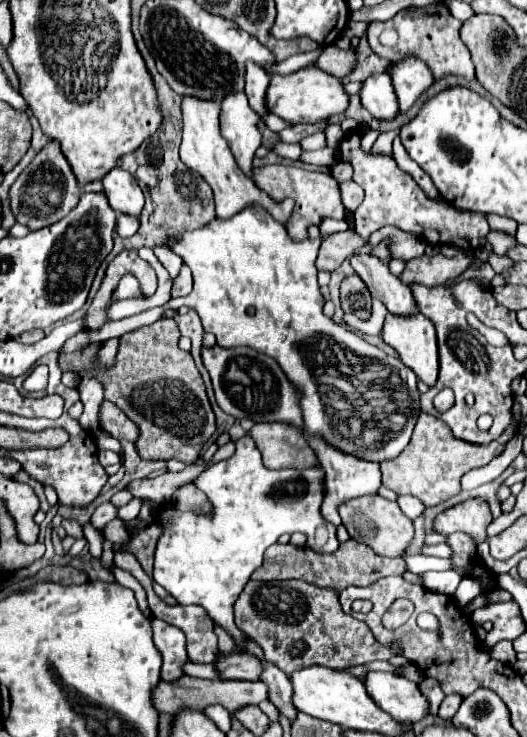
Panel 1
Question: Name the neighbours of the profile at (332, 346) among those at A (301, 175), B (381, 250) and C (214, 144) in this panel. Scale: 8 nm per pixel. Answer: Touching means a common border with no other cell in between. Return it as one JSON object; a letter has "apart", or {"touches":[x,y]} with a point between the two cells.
{"A":{"touches":[291,238]},"B":"apart","C":{"touches":[254,204]}}

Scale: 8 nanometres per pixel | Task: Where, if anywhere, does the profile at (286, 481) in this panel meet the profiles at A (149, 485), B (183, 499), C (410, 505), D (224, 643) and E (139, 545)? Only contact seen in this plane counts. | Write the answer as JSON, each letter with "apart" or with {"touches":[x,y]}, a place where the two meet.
{"A":{"touches":[199,474]},"B":{"touches":[195,510]},"C":"apart","D":{"touches":[228,632]},"E":{"touches":[156,545]}}

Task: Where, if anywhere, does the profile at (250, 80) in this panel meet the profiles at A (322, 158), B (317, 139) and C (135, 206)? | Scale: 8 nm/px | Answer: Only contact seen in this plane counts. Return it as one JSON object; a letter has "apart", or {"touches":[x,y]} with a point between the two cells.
{"A":"apart","B":"apart","C":"apart"}

